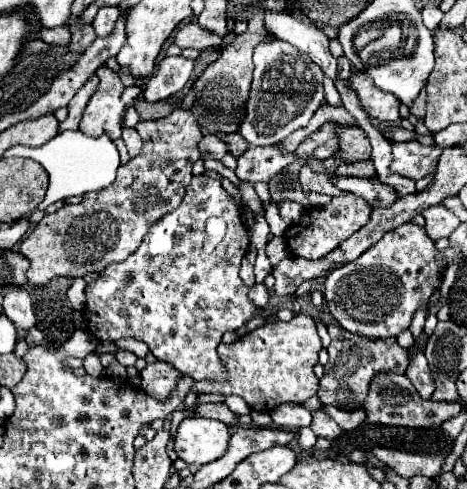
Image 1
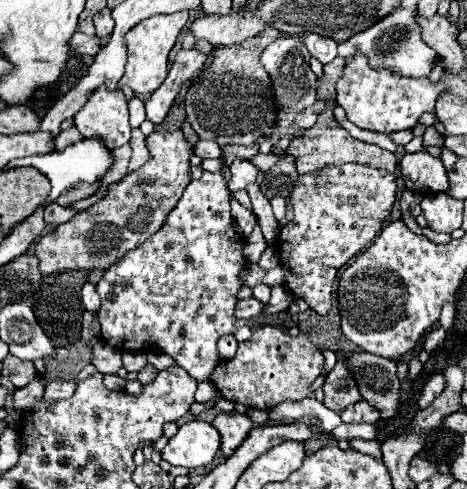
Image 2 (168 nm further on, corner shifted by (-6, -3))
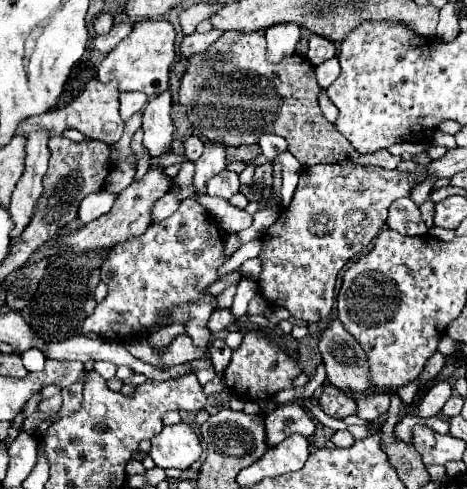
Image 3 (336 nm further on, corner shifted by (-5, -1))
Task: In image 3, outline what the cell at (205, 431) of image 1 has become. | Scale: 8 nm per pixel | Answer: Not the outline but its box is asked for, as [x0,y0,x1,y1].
[149,422,201,470]

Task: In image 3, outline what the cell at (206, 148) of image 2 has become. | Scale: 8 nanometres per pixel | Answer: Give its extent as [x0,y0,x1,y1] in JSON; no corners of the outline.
[183,136,203,162]

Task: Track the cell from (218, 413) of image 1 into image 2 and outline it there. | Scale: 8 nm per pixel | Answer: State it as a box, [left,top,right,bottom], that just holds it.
[212,412,252,456]

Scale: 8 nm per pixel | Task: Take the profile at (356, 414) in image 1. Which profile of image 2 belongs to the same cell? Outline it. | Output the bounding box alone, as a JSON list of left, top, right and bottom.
[340,400,380,424]

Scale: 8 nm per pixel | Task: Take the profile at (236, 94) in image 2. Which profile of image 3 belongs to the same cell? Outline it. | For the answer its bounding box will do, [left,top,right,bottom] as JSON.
[179,32,401,170]

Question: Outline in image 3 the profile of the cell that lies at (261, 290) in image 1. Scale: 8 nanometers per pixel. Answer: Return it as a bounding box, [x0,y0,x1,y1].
[209,308,235,334]

